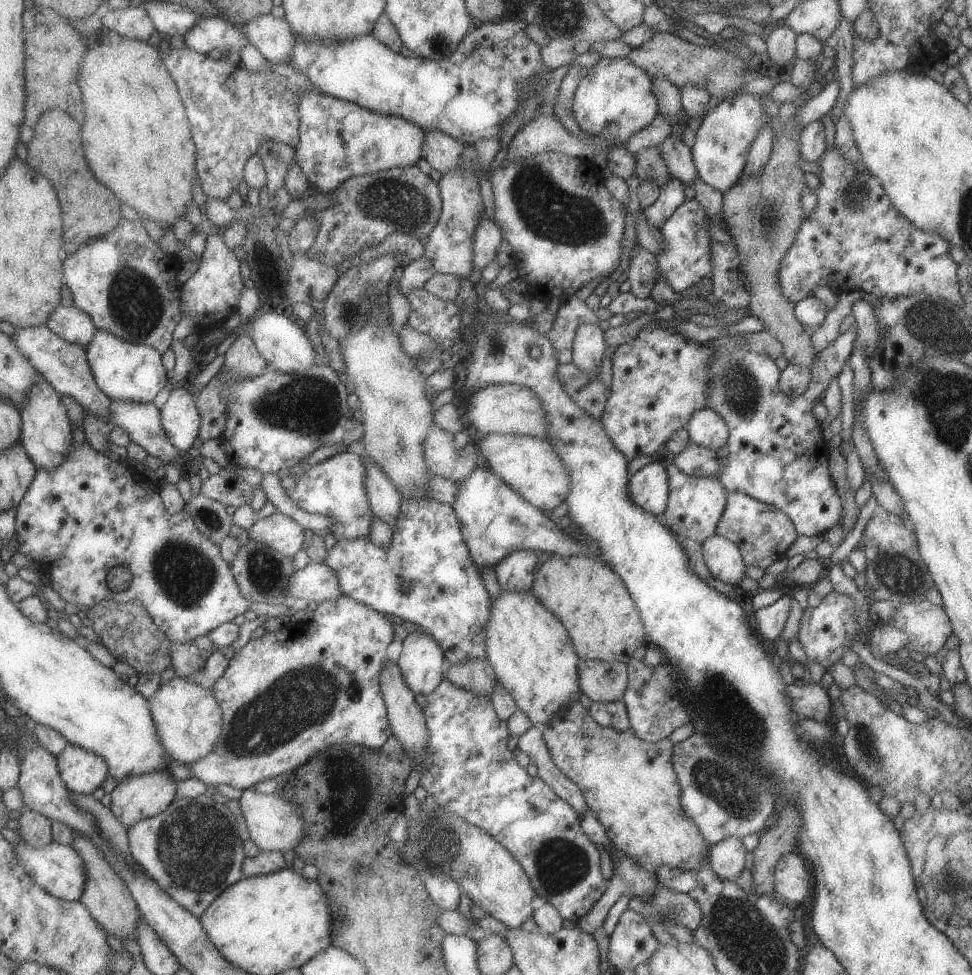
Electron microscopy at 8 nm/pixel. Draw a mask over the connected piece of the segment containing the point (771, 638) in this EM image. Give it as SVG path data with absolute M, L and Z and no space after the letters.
M785 582L782 586L783 594L777 602L756 610L753 614L755 621L755 632L759 638L768 646L775 642L785 626L789 608L791 608L792 587Z

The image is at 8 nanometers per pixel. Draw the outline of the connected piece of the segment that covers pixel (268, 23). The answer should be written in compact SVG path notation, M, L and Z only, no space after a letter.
M270 14L257 16L244 23L244 35L273 64L286 63L295 46L294 35L285 20Z

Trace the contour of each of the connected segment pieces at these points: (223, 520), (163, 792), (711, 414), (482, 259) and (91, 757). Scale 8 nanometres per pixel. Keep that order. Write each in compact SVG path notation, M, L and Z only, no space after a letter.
M203 495L190 496L184 505L184 511L191 516L197 530L215 546L219 546L225 540L232 525L232 518L227 514L225 508L224 504Z
M147 772L147 774L139 774L139 776L128 776L127 780L118 781L110 792L109 810L123 824L123 828L128 829L135 822L163 812L163 809L167 808L175 798L175 788L176 781L171 773Z
M714 410L693 412L687 421L689 443L717 451L727 444L727 424Z
M487 217L479 218L473 234L473 267L476 271L495 261L495 254L502 239L496 224Z
M67 743L54 757L63 784L76 795L91 795L107 778L103 757L81 747Z

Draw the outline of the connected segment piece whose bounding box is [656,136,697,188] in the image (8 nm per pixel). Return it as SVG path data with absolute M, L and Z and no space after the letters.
M668 136L656 147L663 156L663 162L667 166L670 177L679 182L683 188L692 187L693 180L697 178L697 171L690 148L679 138L673 138L673 136Z

